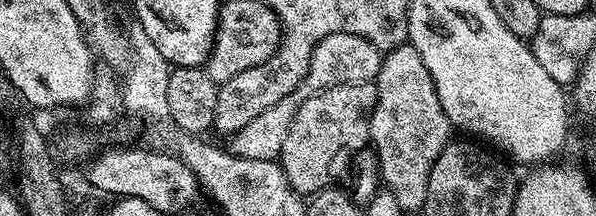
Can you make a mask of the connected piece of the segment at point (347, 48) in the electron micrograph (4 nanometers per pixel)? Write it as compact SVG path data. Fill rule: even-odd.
M355 34L324 36L324 40L320 40L320 44L314 46L308 76L304 76L302 83L291 94L284 96L284 100L276 100L272 108L260 112L256 120L244 124L240 132L233 134L229 139L229 149L238 157L248 160L277 159L284 145L284 139L288 136L288 128L292 128L292 120L300 104L304 104L308 96L349 82L374 82L380 72L383 57L383 51L377 50L367 38L361 38Z

